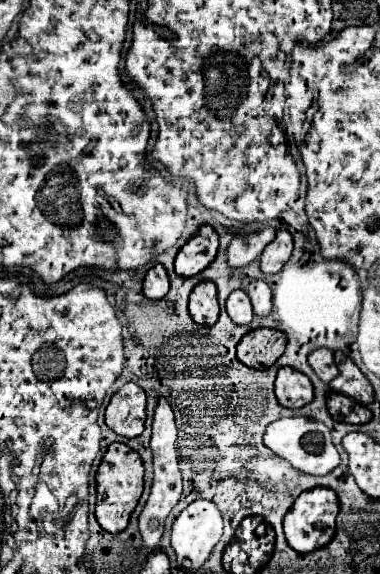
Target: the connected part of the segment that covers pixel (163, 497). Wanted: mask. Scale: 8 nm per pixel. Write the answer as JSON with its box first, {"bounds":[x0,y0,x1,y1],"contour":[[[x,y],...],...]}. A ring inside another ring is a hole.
{"bounds":[139,399,181,551],"contour":[[[159,399],[159,405],[155,409],[155,421],[153,421],[153,435],[151,435],[151,449],[153,449],[153,487],[151,495],[147,499],[145,509],[139,515],[139,531],[143,537],[143,543],[149,551],[155,551],[159,547],[163,529],[165,529],[165,519],[169,515],[167,509],[173,509],[181,497],[181,473],[177,467],[177,451],[175,451],[175,439],[177,439],[177,427],[175,427],[175,417],[171,407],[167,405],[165,399]]]}

